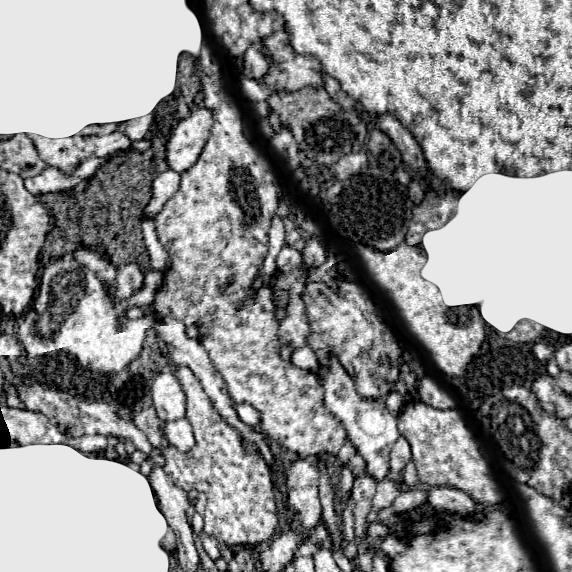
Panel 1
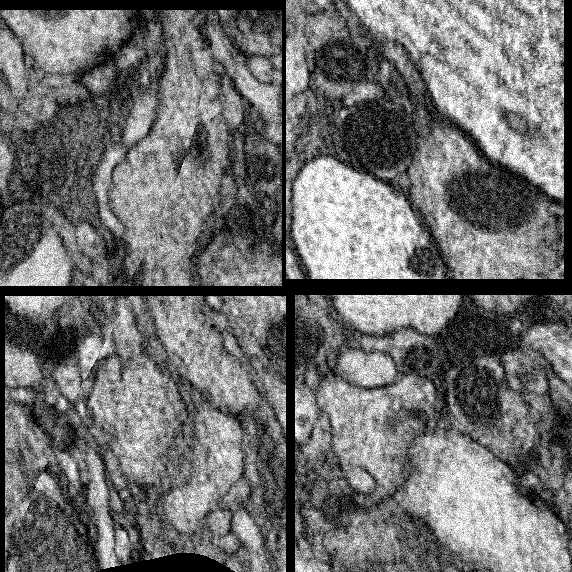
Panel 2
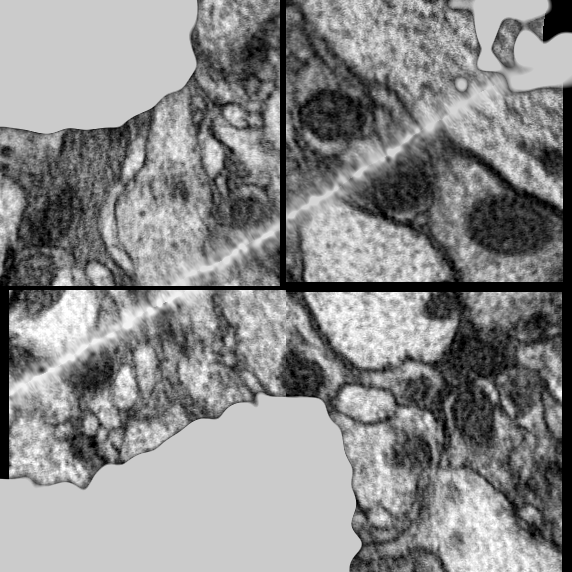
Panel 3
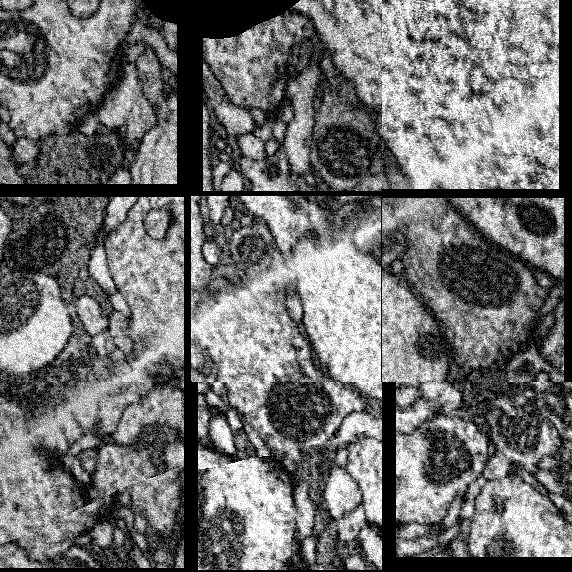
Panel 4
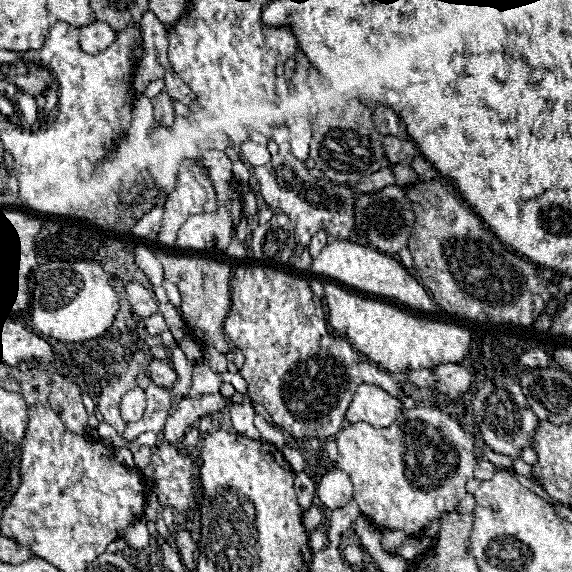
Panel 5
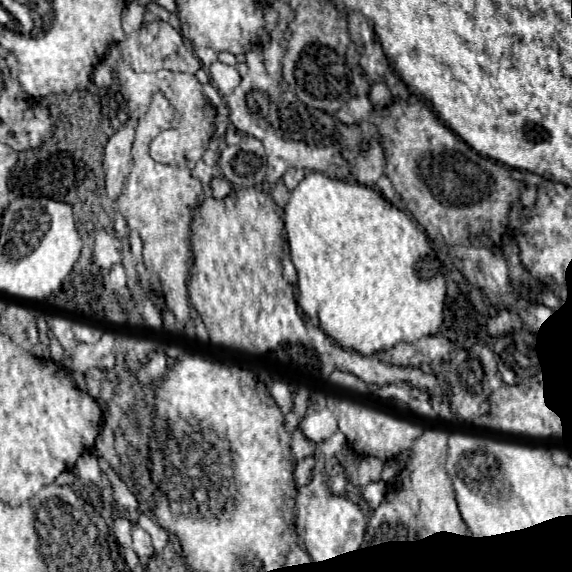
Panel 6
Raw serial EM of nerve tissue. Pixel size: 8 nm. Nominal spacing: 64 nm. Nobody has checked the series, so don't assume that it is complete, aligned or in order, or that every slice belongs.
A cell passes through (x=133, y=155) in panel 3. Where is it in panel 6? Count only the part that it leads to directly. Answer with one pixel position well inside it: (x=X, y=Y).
(x=118, y=151)

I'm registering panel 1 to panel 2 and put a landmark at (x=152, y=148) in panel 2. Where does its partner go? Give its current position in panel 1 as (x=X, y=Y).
(x=204, y=174)

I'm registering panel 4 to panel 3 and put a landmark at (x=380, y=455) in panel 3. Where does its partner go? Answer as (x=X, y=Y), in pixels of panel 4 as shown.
(x=417, y=466)

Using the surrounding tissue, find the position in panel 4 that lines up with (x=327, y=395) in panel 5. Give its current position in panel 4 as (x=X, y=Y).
(x=312, y=416)

